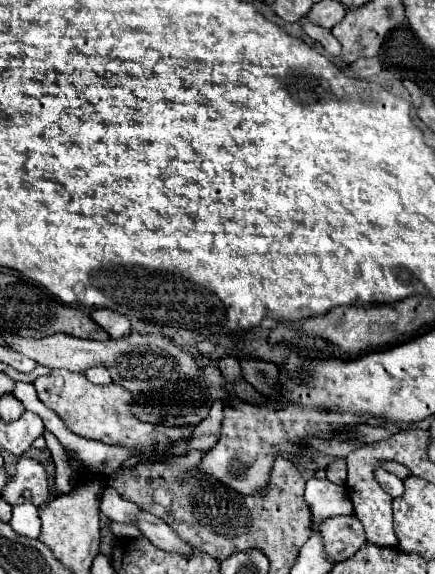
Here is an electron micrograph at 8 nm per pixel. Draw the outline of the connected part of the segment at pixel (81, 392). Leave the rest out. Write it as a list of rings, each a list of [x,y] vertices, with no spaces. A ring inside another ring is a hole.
[[[55,369],[49,375],[43,375],[35,379],[35,389],[39,399],[55,411],[65,425],[75,433],[85,439],[101,441],[107,445],[123,445],[135,451],[143,449],[157,449],[163,453],[161,457],[153,457],[153,461],[161,459],[171,459],[187,453],[187,437],[191,435],[193,427],[163,427],[163,425],[149,425],[141,423],[139,419],[133,417],[133,395],[123,389],[117,383],[111,385],[93,385],[91,381],[85,379],[83,373],[73,373],[67,369]],[[69,405],[69,407],[67,407]]]

